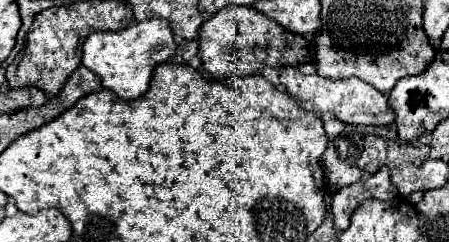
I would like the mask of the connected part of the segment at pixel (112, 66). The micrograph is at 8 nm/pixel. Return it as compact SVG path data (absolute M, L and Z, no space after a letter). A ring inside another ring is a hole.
M153 18L137 22L117 32L95 32L83 44L81 64L101 78L101 86L115 92L121 100L135 100L147 92L157 64L167 62L177 48L169 22Z

